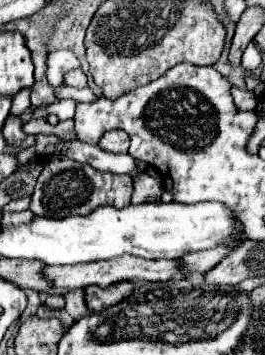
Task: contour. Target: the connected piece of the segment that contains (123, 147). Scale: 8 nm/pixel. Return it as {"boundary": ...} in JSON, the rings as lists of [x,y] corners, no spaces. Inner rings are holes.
{"boundary":[[[109,130],[109,132],[105,132],[101,136],[99,146],[103,150],[107,150],[107,152],[121,154],[121,152],[127,152],[129,150],[129,136],[123,130]]]}

